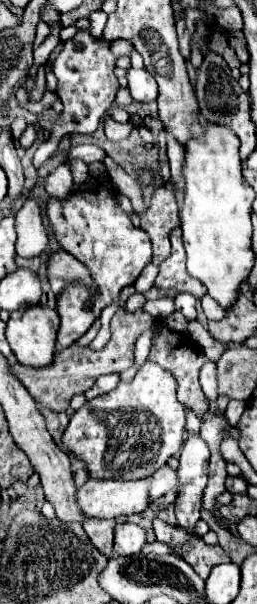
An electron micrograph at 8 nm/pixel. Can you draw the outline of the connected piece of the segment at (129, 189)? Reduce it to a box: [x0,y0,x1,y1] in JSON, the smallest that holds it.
[103,156,146,215]

